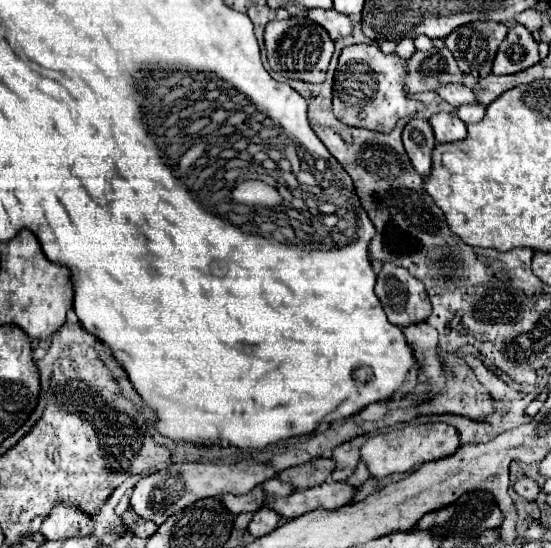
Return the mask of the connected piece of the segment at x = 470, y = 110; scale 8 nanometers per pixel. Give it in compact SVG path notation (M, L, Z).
M482 104L460 106L458 108L458 118L466 124L472 124L472 122L480 122L484 118L484 112L486 112L486 106L482 106Z

